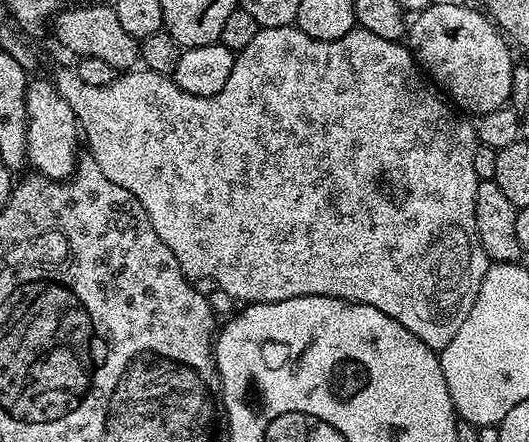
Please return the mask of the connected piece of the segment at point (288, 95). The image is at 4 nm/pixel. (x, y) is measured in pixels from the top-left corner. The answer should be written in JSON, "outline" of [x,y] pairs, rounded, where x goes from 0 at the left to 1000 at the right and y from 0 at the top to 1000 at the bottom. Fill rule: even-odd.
{"outline":[[[560,54],[505,61],[503,66],[488,63],[482,88],[474,88],[474,97],[467,97],[467,106],[454,111],[442,127],[437,172],[429,176],[422,206],[414,206],[414,215],[399,215],[397,219],[361,215],[336,197],[325,174],[310,174],[272,152],[261,154],[257,161],[231,163],[210,190],[195,197],[172,197],[172,188],[157,188],[144,154],[130,152],[130,156],[110,161],[108,174],[104,172],[104,190],[112,215],[119,215],[119,224],[127,224],[127,233],[134,233],[134,251],[142,251],[146,262],[159,326],[161,319],[168,326],[166,344],[180,360],[180,369],[187,369],[187,387],[195,387],[195,396],[202,396],[202,405],[210,405],[210,414],[217,414],[225,423],[240,423],[240,432],[248,432],[248,441],[255,441],[255,450],[263,450],[263,459],[270,459],[270,477],[278,477],[278,495],[285,495],[285,514],[293,514],[293,532],[301,532],[301,541],[308,541],[308,550],[316,550],[316,561],[321,563],[323,577],[331,577],[331,586],[352,627],[359,631],[389,627],[391,633],[403,636],[395,640],[401,640],[408,652],[429,658],[429,667],[437,667],[442,683],[463,690],[520,686],[560,672],[639,672],[650,681],[677,681],[694,695],[709,695],[709,704],[724,704],[724,713],[739,713],[739,722],[747,722],[756,735],[769,740],[769,749],[777,749],[777,758],[784,758],[794,771],[807,776],[807,785],[815,785],[820,794],[841,790],[845,776],[853,776],[853,767],[860,767],[875,722],[883,722],[890,695],[898,695],[898,667],[905,667],[905,640],[913,640],[913,622],[921,622],[928,597],[922,577],[917,575],[905,550],[905,532],[898,514],[898,441],[904,414],[898,396],[898,342],[905,326],[902,296],[892,271],[870,274],[862,265],[866,258],[847,235],[841,240],[834,231],[836,213],[815,199],[813,186],[792,163],[792,149],[779,118],[758,93],[716,88],[716,79],[701,79],[701,70],[681,61],[669,61],[662,75],[648,79],[648,88],[633,88],[631,93],[588,88],[588,79],[580,79],[561,63]]]}

